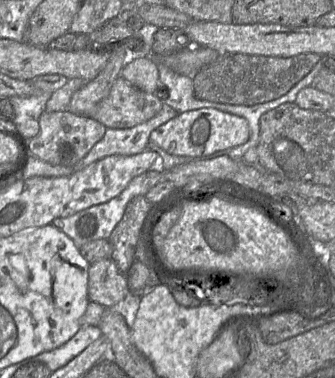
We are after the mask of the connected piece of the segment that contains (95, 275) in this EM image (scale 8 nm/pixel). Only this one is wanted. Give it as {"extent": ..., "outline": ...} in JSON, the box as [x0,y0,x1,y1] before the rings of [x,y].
{"extent":[88,259,129,308],"outline":[[[101,259],[88,269],[88,298],[104,308],[112,308],[129,293],[126,274],[122,274],[115,262]]]}

